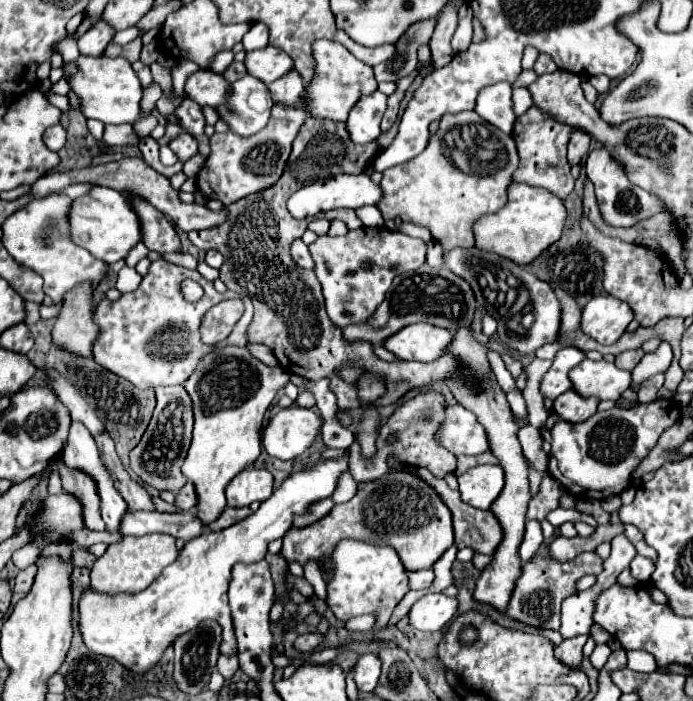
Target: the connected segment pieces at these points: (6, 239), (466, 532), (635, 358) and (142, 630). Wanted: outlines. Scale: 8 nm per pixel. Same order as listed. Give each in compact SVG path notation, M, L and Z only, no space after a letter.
M49 195L43 199L33 199L23 209L9 215L3 223L1 241L5 249L19 265L29 267L43 277L43 291L53 299L53 303L61 303L65 295L79 283L89 281L95 289L107 277L107 263L95 259L91 253L87 253L87 249L71 241L67 225L71 201L73 199L69 199L67 195Z
M393 455L389 457L389 471L409 471L409 473L415 473L415 475L419 475L419 479L427 481L431 485L431 489L435 489L439 493L439 497L443 497L443 503L449 507L449 511L453 515L453 529L455 529L455 545L457 545L457 549L471 547L473 551L483 553L483 555L493 555L495 553L499 541L503 539L503 531L501 531L501 525L499 525L499 521L495 519L495 515L491 511L479 511L479 509L463 503L461 497L459 497L459 493L453 491L453 489L449 489L449 485L445 483L445 479L435 479L435 475L429 473L427 469L415 467L415 465L407 465L407 463L399 461Z
M633 349L633 351L623 351L615 357L615 365L619 365L619 369L625 371L633 371L633 367L641 361L641 357L645 355L643 349Z
M327 459L313 469L293 473L291 477L287 477L283 481L283 485L273 493L273 497L263 501L261 507L255 513L251 513L247 519L243 519L223 531L217 531L217 533L207 531L207 533L201 533L199 537L187 541L187 545L179 551L179 557L171 565L167 565L167 569L163 569L163 573L145 591L139 591L135 595L119 593L110 596L101 594L91 587L83 589L81 597L79 597L79 631L81 631L81 639L83 639L85 647L97 655L103 655L107 659L121 663L125 669L129 669L133 673L147 673L161 661L165 649L169 645L173 645L179 635L195 629L201 621L211 619L211 621L217 621L223 629L221 631L223 639L219 645L221 655L235 655L237 641L235 641L231 611L229 611L229 603L227 603L227 587L229 587L231 567L239 561L241 563L261 561L267 553L267 545L273 539L281 539L285 535L285 531L293 525L295 513L305 513L313 501L333 495L333 491L337 487L337 479L343 471L347 471L347 467L349 467L347 459Z

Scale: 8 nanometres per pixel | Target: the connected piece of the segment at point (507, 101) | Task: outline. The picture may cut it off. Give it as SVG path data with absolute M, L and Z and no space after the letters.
M495 83L487 89L479 91L477 107L475 111L495 125L497 129L511 133L513 123L515 123L515 111L513 111L513 101L511 101L511 85L509 83Z

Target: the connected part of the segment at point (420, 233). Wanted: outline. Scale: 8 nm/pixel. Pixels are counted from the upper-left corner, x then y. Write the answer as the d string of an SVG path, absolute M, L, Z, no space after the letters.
M387 221L385 227L387 227L387 229L393 229L393 231L407 233L407 235L411 235L411 237L419 237L419 239L423 239L423 241L429 241L429 239L431 239L431 231L429 231L427 227L423 227L423 225L415 225L415 223L407 223L407 221L403 221L403 223L397 225L395 221Z

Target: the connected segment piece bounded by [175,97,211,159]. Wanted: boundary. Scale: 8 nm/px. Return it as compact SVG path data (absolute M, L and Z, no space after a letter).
M185 97L181 101L181 105L175 109L175 117L179 119L179 125L191 133L191 137L197 139L199 143L199 155L203 155L205 159L209 157L209 137L205 135L205 115L203 115L203 107L195 101L191 101L189 97Z

